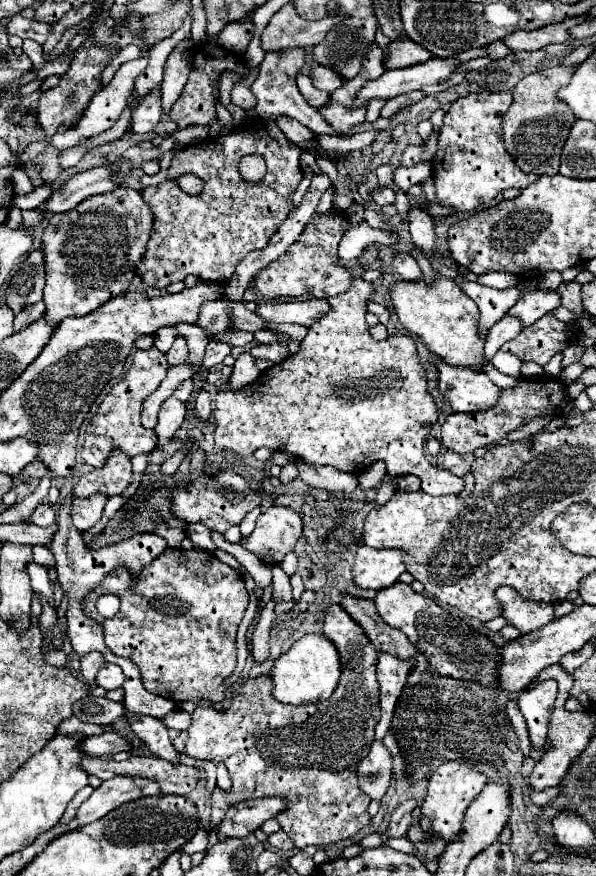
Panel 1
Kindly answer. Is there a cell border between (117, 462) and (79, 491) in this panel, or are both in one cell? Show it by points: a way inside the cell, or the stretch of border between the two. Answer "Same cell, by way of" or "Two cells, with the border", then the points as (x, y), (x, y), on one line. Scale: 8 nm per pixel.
Same cell, by way of (82, 490)

